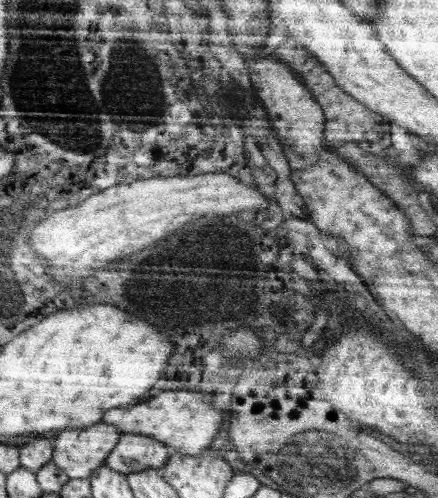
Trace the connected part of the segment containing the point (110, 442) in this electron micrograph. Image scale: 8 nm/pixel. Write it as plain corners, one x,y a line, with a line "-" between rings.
104,422
92,424
92,426
82,428
82,430
76,428
76,430
59,432
52,438
53,457
51,460
58,465
60,470
64,470
69,478
89,479
94,471
105,464
108,454
114,450
120,435
118,428
114,428
114,424
104,424

